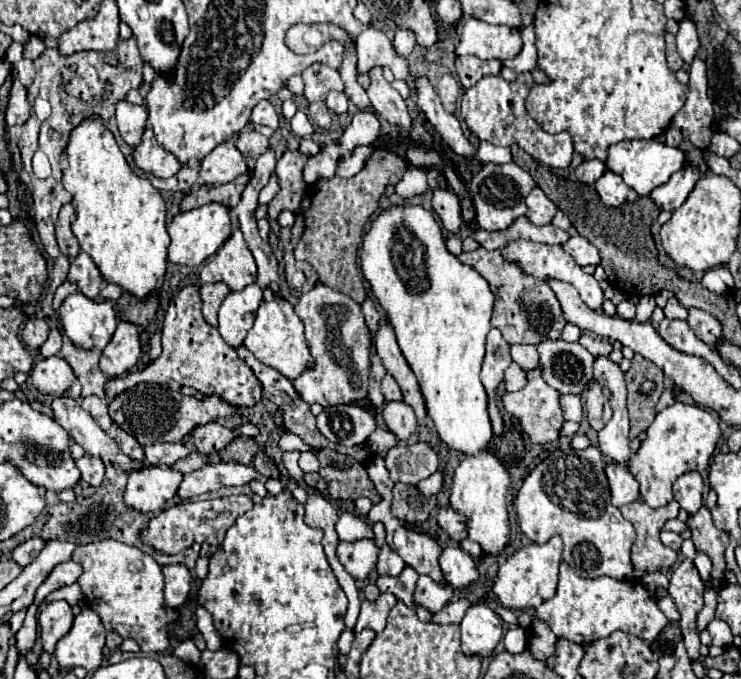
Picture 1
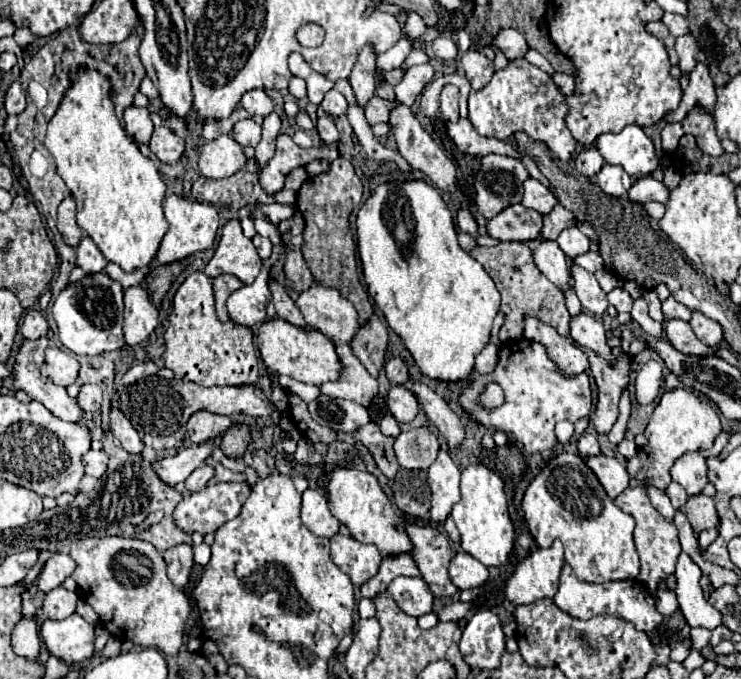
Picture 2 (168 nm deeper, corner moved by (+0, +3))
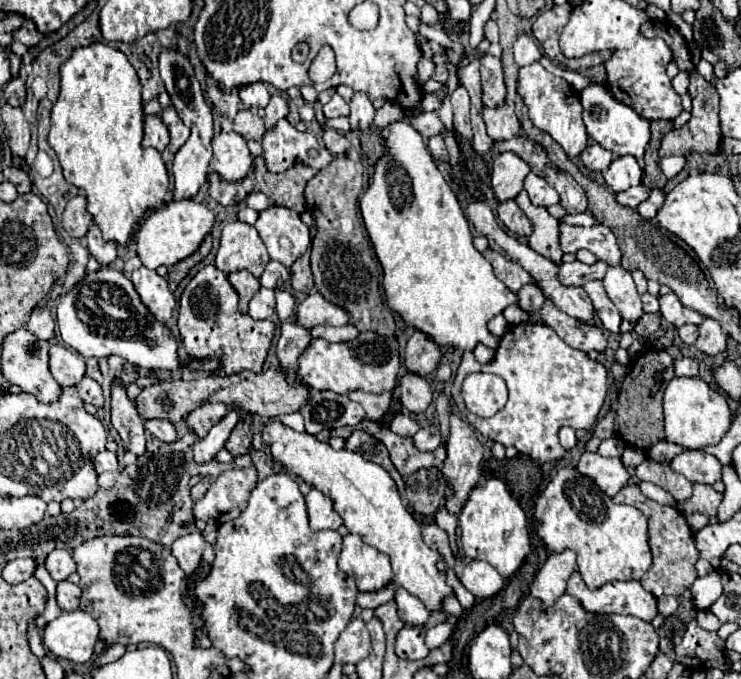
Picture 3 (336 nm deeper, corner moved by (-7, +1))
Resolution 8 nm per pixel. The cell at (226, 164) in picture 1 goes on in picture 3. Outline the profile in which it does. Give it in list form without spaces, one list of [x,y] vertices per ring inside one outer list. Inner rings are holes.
[[[221,132],[213,138],[213,160],[211,168],[229,182],[245,178],[251,170],[253,156],[247,148],[247,142],[237,132]]]

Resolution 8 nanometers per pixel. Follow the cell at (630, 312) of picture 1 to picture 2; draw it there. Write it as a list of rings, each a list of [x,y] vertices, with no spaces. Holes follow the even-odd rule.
[[[612,288],[608,292],[608,302],[618,310],[618,312],[630,312],[632,310],[632,298],[624,288]]]

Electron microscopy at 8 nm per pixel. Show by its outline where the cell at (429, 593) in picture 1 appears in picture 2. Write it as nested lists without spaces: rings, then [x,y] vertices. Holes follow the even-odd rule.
[[[398,576],[392,580],[388,592],[394,598],[394,602],[402,608],[402,612],[406,612],[408,616],[420,618],[422,614],[432,612],[434,596],[422,578]]]

